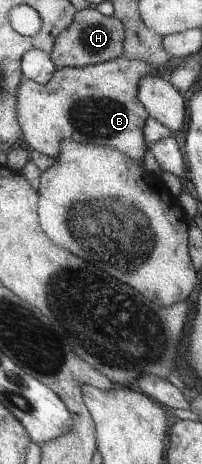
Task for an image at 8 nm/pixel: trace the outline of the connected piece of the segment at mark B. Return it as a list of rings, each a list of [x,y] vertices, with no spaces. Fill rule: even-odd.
[[[119,56],[118,58],[100,64],[83,66],[82,68],[56,68],[54,74],[51,76],[51,81],[49,83],[46,83],[45,85],[30,80],[29,78],[24,78],[24,80],[22,81],[22,85],[19,86],[18,89],[18,118],[22,125],[23,138],[25,139],[29,147],[31,147],[33,150],[39,151],[45,155],[49,155],[49,157],[54,157],[58,154],[59,143],[61,143],[61,141],[71,140],[76,141],[77,143],[113,148],[116,149],[120,154],[126,155],[131,159],[141,160],[144,152],[147,150],[147,145],[143,141],[141,129],[143,129],[143,123],[145,123],[145,119],[147,119],[149,113],[147,113],[146,108],[143,107],[143,104],[138,99],[138,83],[141,82],[141,79],[147,76],[165,77],[165,75],[169,75],[172,68],[178,65],[177,63],[179,63],[179,59],[185,58],[170,57],[170,61],[167,64],[164,64],[163,68],[156,68],[154,64],[148,64],[146,61],[143,60],[128,60],[127,58]]]

